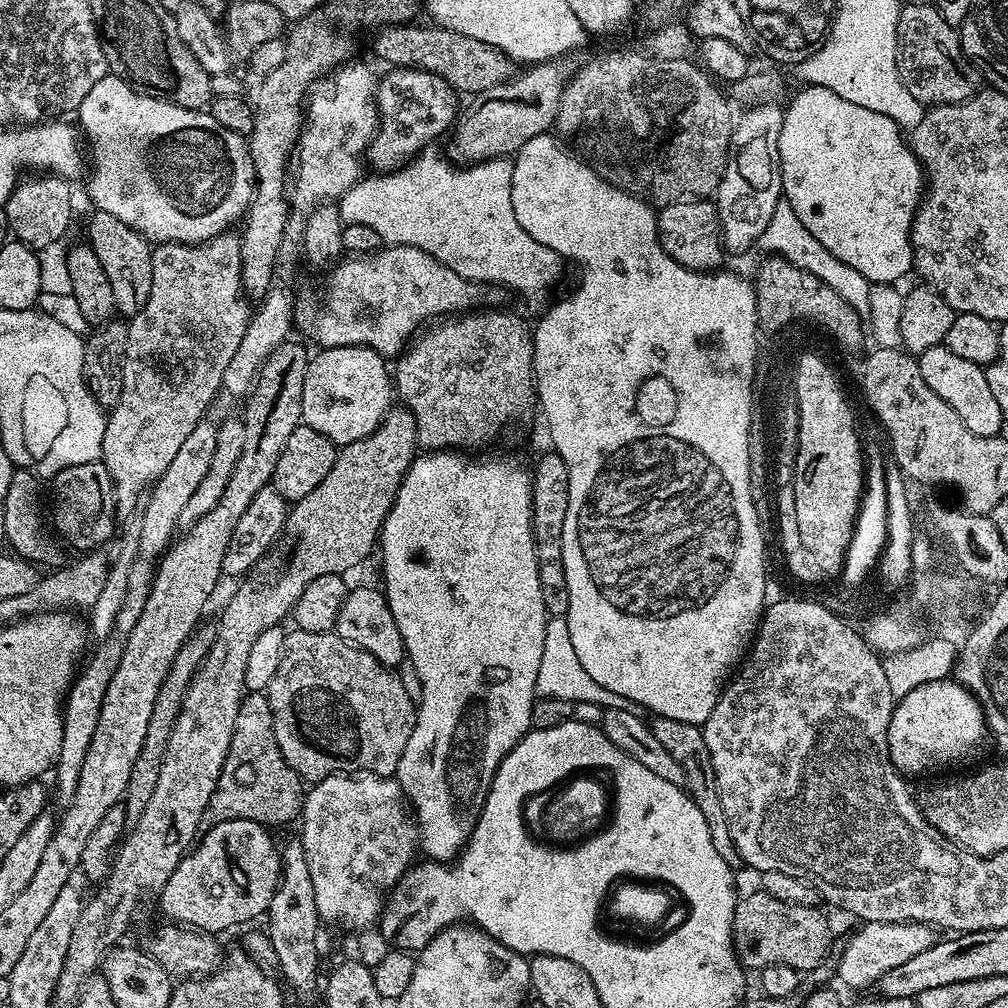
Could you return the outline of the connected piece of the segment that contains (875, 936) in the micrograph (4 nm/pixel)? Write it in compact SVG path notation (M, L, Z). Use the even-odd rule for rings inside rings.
M870 922L861 923L860 929L848 940L848 945L840 952L840 961L834 964L835 975L848 988L868 988L875 985L894 966L902 966L909 958L930 950L938 936L927 924L918 922Z

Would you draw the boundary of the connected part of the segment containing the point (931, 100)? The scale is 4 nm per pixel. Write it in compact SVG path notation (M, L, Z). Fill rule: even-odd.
M930 2L905 3L901 7L896 31L896 69L906 90L925 106L961 104L975 96L982 84L981 73L960 48L959 31Z

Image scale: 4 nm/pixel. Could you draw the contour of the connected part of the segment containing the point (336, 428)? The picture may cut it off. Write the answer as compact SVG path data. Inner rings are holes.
M338 346L337 348L320 348L309 359L306 378L302 386L302 420L309 424L318 434L330 438L337 446L352 444L368 436L384 421L385 414L394 404L394 380L385 357L379 356L373 348L362 346Z

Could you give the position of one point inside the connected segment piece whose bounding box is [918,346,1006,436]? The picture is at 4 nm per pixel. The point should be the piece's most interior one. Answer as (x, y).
(962, 385)

